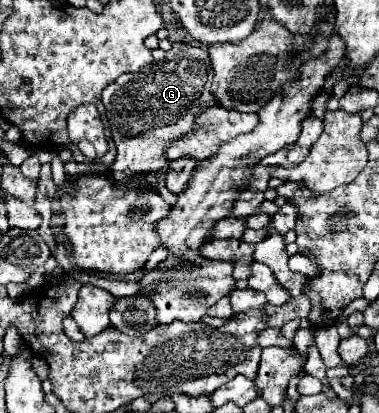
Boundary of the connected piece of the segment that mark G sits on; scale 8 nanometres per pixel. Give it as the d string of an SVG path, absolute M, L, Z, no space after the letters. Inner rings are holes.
M176 41L174 47L166 53L166 57L160 63L152 63L148 69L142 69L140 73L120 75L114 83L110 83L102 91L102 103L106 107L106 117L112 129L112 139L118 151L110 167L112 179L124 181L128 175L134 175L134 173L150 173L150 171L164 169L168 165L166 155L164 155L164 147L168 145L168 141L188 133L196 115L200 115L204 107L216 105L210 85L212 85L212 67L208 61L208 47L186 43L186 41Z

